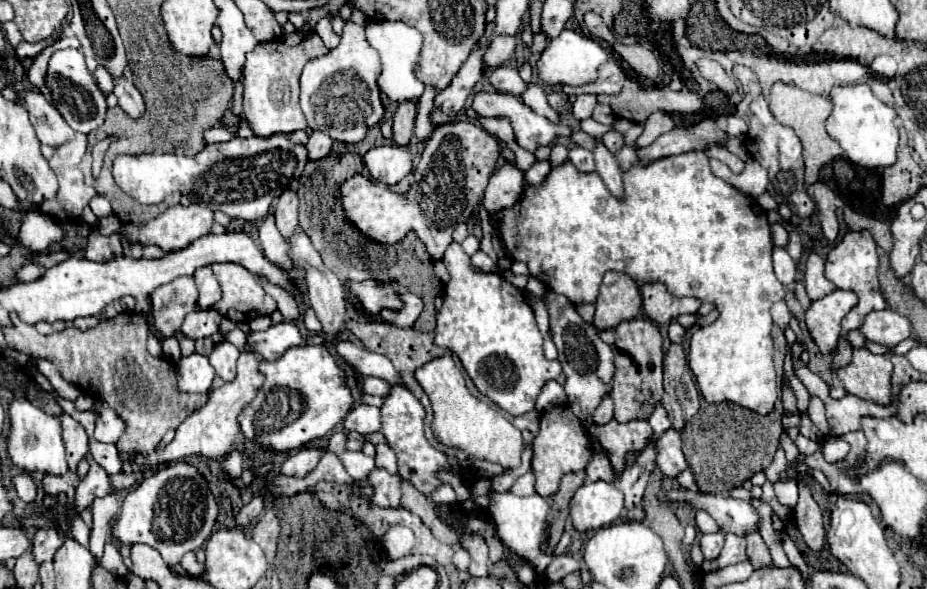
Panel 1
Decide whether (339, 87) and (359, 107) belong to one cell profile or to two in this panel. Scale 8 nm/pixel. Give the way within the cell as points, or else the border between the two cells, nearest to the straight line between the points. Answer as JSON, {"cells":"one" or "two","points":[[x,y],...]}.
{"cells":"one","points":[[358,99]]}

